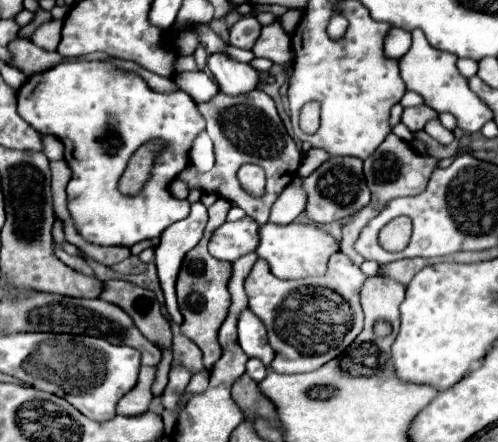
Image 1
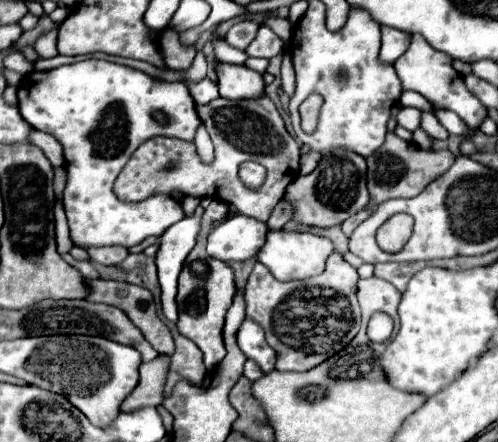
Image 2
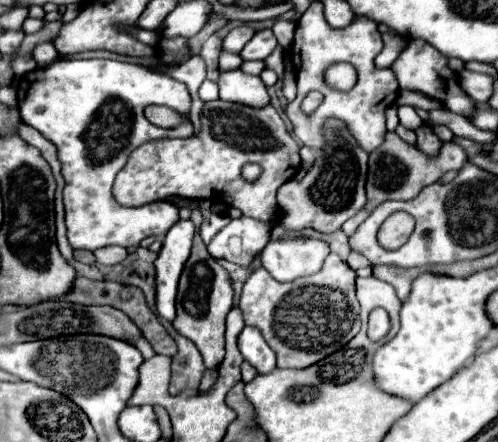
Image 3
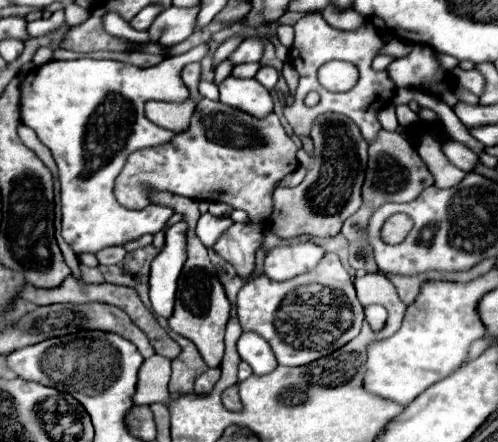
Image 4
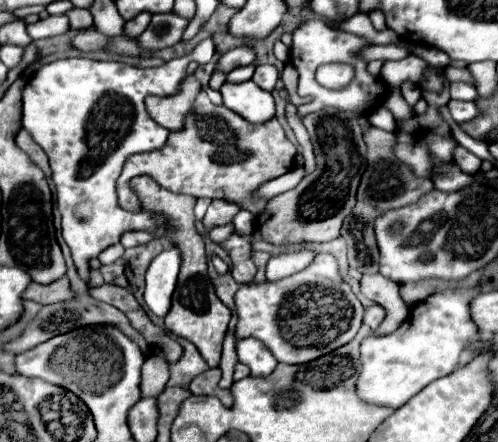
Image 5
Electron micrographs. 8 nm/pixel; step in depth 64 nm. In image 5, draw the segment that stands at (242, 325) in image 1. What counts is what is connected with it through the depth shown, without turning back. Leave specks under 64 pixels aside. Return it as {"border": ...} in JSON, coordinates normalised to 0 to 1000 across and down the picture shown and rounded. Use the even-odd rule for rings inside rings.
{"border":[[[514,765],[478,769],[474,792],[478,792],[478,814],[502,833],[506,851],[538,851],[558,824],[546,796]]]}

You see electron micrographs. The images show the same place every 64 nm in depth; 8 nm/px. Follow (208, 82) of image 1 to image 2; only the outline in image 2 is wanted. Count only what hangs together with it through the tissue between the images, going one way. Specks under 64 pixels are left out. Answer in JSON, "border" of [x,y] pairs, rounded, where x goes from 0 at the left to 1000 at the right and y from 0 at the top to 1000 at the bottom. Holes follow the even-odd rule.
{"border":[[[410,176],[394,190],[378,190],[378,199],[382,199],[382,213],[394,235],[418,235],[422,226],[438,222],[438,190],[426,186],[422,176]]]}

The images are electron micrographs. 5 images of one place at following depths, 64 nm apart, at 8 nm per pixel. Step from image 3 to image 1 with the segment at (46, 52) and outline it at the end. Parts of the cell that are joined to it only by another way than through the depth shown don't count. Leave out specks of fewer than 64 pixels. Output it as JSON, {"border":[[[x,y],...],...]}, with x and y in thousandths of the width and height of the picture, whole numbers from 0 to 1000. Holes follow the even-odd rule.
{"border":[[[100,45],[96,54],[80,59],[68,77],[64,77],[64,95],[96,118],[108,118],[116,95],[120,95],[120,63],[124,63],[124,45]]]}

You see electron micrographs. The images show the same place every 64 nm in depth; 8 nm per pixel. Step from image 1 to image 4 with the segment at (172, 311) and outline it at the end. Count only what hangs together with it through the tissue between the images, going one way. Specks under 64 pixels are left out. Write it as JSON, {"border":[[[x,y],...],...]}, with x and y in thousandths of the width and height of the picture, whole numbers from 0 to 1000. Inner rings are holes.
{"border":[[[357,502],[333,525],[333,552],[301,611],[301,683],[317,715],[341,719],[361,611],[373,588],[373,507]]]}

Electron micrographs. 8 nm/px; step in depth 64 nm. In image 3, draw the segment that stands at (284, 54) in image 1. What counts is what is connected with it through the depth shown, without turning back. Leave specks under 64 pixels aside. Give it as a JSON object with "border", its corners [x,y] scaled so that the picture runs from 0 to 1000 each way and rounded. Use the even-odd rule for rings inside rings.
{"border":[[[522,68],[506,81],[506,90],[486,109],[486,136],[530,136],[550,109],[558,90],[546,68]]]}

